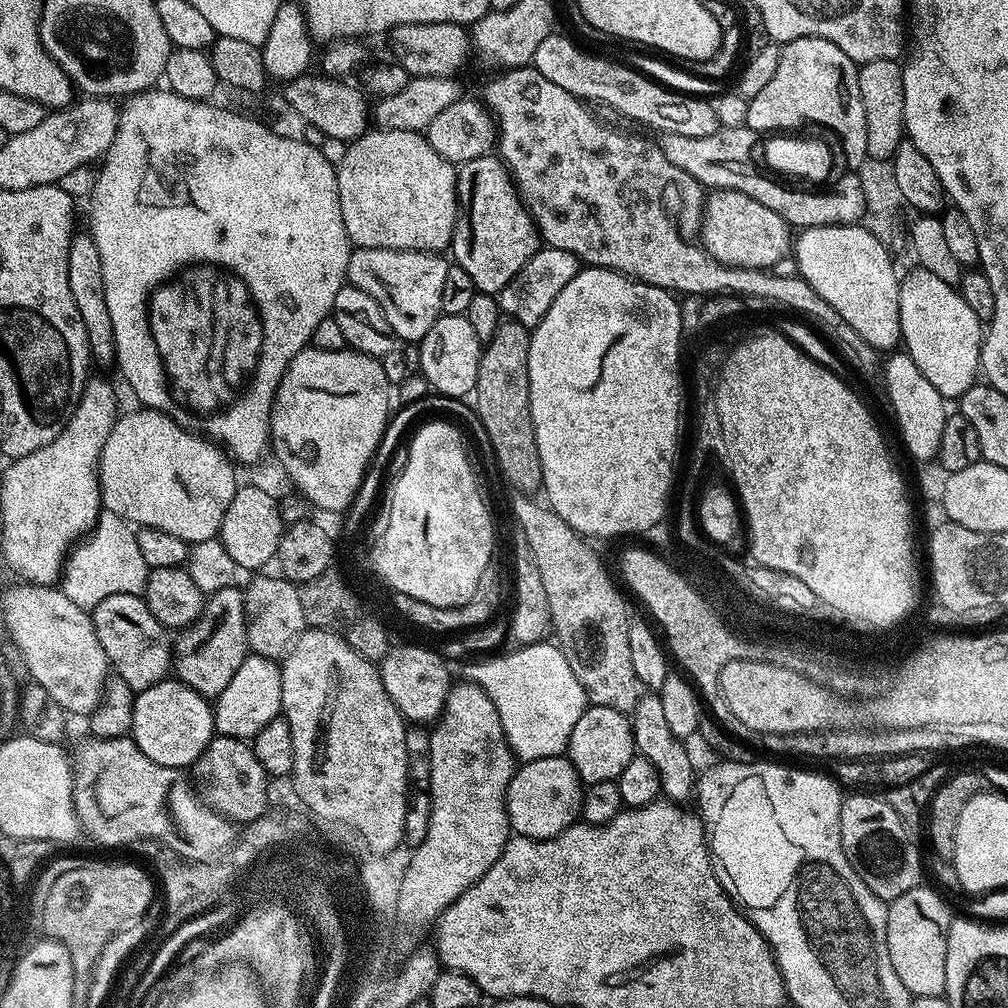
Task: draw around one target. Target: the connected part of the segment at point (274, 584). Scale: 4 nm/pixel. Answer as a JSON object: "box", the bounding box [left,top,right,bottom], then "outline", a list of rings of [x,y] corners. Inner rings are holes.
{"box":[243,574,306,662],"outline":[[[256,574],[252,581],[249,582],[248,588],[243,589],[244,594],[244,621],[246,622],[246,638],[248,639],[248,651],[249,653],[256,653],[260,656],[266,657],[266,659],[274,660],[277,662],[283,661],[284,657],[288,655],[288,651],[296,644],[296,639],[306,631],[306,621],[302,614],[302,598],[300,597],[300,589],[295,584],[291,584],[289,580],[285,580],[283,576],[279,574],[273,574],[273,576],[260,576],[264,574]]]}

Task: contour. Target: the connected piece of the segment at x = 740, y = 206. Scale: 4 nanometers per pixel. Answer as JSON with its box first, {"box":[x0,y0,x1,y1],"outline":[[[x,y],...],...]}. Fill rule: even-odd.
{"box":[698,188,794,270],"outline":[[[718,188],[709,191],[699,220],[698,240],[704,251],[730,268],[770,270],[778,258],[789,255],[794,244],[793,229],[781,216],[762,206],[762,202],[754,202],[754,198],[736,190]]]}

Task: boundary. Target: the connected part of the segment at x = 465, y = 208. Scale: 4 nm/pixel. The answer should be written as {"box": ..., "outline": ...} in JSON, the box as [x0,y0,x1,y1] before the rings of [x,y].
{"box":[451,154,542,294],"outline":[[[485,154],[459,165],[456,173],[456,225],[452,228],[451,259],[474,282],[478,292],[499,294],[542,247],[540,233],[516,193],[503,161]]]}

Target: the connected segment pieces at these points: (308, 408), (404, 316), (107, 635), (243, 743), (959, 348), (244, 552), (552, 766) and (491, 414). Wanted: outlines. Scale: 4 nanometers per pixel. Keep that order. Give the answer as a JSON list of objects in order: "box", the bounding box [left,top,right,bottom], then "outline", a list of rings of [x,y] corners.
[{"box":[270,346,390,513],"outline":[[[347,346],[342,350],[306,347],[290,362],[286,374],[282,374],[282,382],[272,403],[270,452],[271,455],[276,455],[277,462],[292,479],[292,484],[296,487],[293,489],[303,496],[313,509],[343,513],[351,508],[364,471],[371,464],[372,455],[376,453],[384,427],[390,419],[388,391],[390,385],[386,370],[382,370],[379,359]]]},{"box":[347,247,449,342],"outline":[[[353,247],[348,253],[347,283],[353,284],[358,290],[370,294],[378,306],[382,306],[382,314],[386,314],[386,322],[390,322],[390,330],[396,335],[397,341],[412,340],[418,342],[434,326],[440,315],[442,302],[442,281],[446,278],[449,261],[435,252],[399,252],[389,248],[358,248]]]},{"box":[90,594,174,692],"outline":[[[112,594],[103,598],[90,615],[111,671],[120,676],[122,682],[126,682],[126,686],[130,686],[133,692],[146,690],[169,675],[174,660],[170,632],[160,625],[154,614],[150,614],[143,595]]]},{"box":[199,735,270,826],"outline":[[[213,735],[206,750],[200,755],[199,768],[201,778],[208,780],[208,788],[212,791],[211,807],[220,815],[227,816],[237,825],[245,826],[258,819],[267,810],[270,777],[262,762],[258,762],[256,751],[248,740]]]},{"box":[900,266,982,398],"outline":[[[916,266],[913,269],[900,282],[900,339],[908,356],[914,358],[914,366],[930,378],[930,386],[934,386],[942,397],[958,398],[978,380],[982,321],[953,285],[942,282],[942,278],[930,274],[925,268]]]},{"box":[218,484,286,570],"outline":[[[248,484],[245,486],[237,487],[236,493],[234,494],[234,498],[230,502],[230,506],[226,510],[226,518],[222,518],[222,526],[220,527],[220,531],[218,533],[218,539],[221,541],[221,543],[224,544],[226,551],[228,554],[230,554],[231,558],[236,563],[237,569],[244,570],[244,568],[256,568],[252,570],[260,570],[263,568],[260,568],[263,566],[263,564],[272,564],[274,557],[276,555],[276,551],[278,550],[278,546],[280,545],[280,535],[283,534],[284,529],[286,525],[284,523],[284,519],[280,517],[280,505],[278,503],[277,497],[274,495],[271,496],[270,493],[267,492],[264,488],[259,488],[256,484]]]},{"box":[506,755,586,840],"outline":[[[567,755],[538,758],[521,763],[512,773],[506,794],[508,826],[515,835],[531,840],[549,840],[580,820],[586,785]]]},{"box":[474,319,541,493],"outline":[[[505,319],[496,328],[495,334],[486,342],[480,355],[476,391],[474,393],[474,414],[477,421],[486,430],[491,446],[493,459],[504,479],[508,480],[513,491],[533,493],[541,487],[541,459],[538,458],[537,442],[534,438],[533,418],[529,406],[529,329],[524,328],[516,320]]]}]

